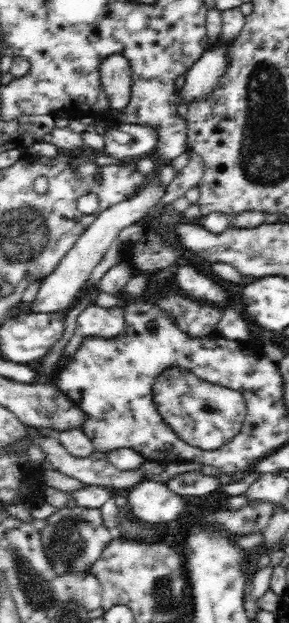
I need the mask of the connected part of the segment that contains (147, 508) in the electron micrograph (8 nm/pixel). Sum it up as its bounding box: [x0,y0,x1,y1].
[124,481,184,525]

